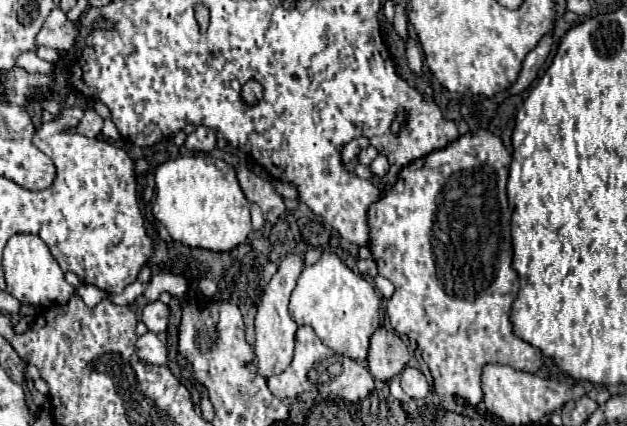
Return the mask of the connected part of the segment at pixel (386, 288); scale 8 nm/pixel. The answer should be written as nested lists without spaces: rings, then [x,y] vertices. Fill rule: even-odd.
[[[376,276],[374,282],[376,282],[378,292],[380,292],[384,298],[392,298],[392,294],[394,294],[394,284],[392,284],[390,280],[386,280],[386,278],[382,278],[382,276]]]

